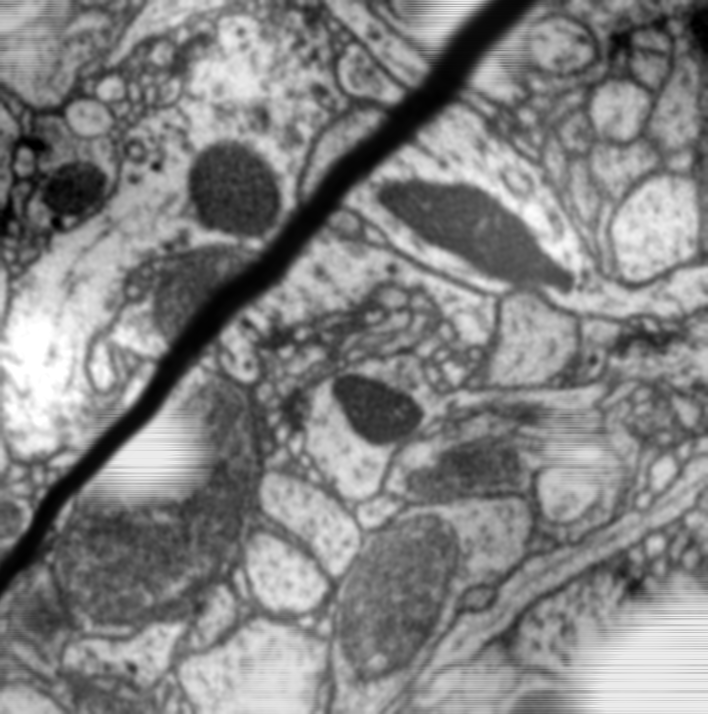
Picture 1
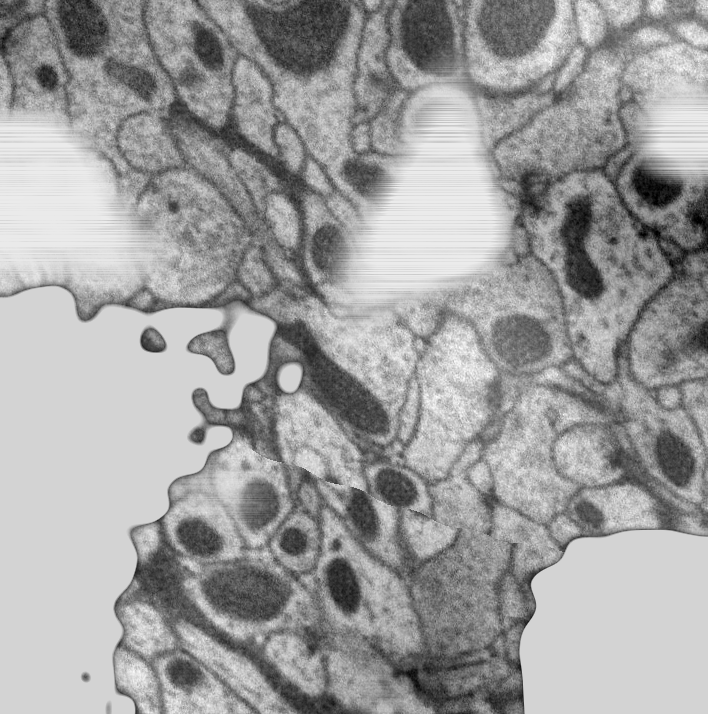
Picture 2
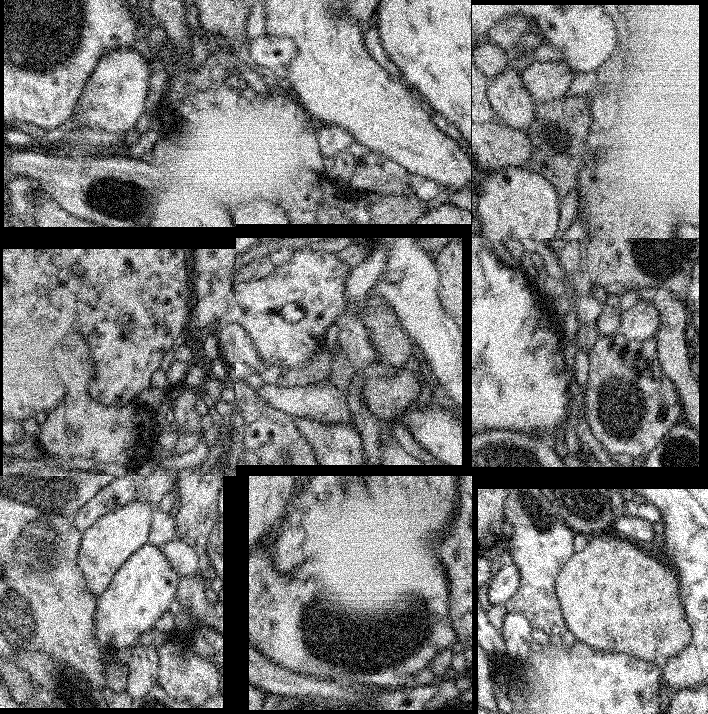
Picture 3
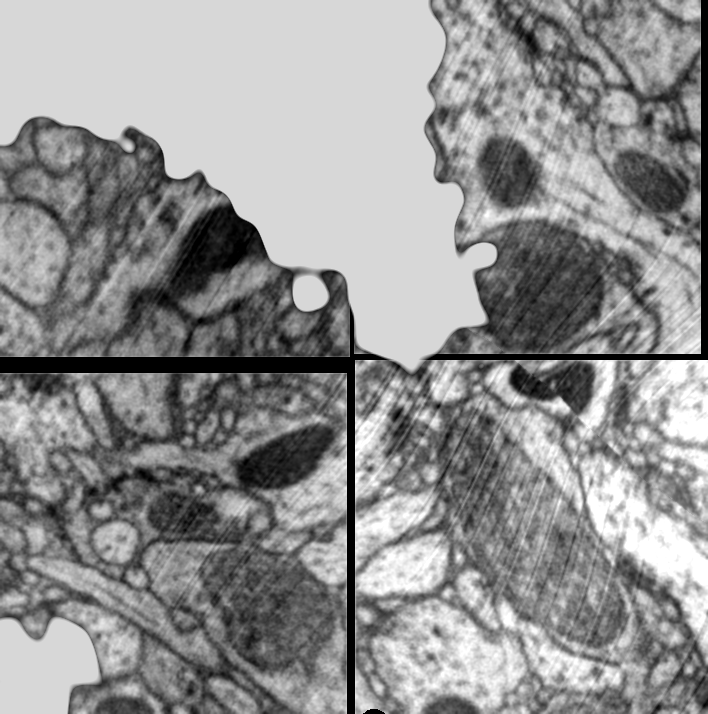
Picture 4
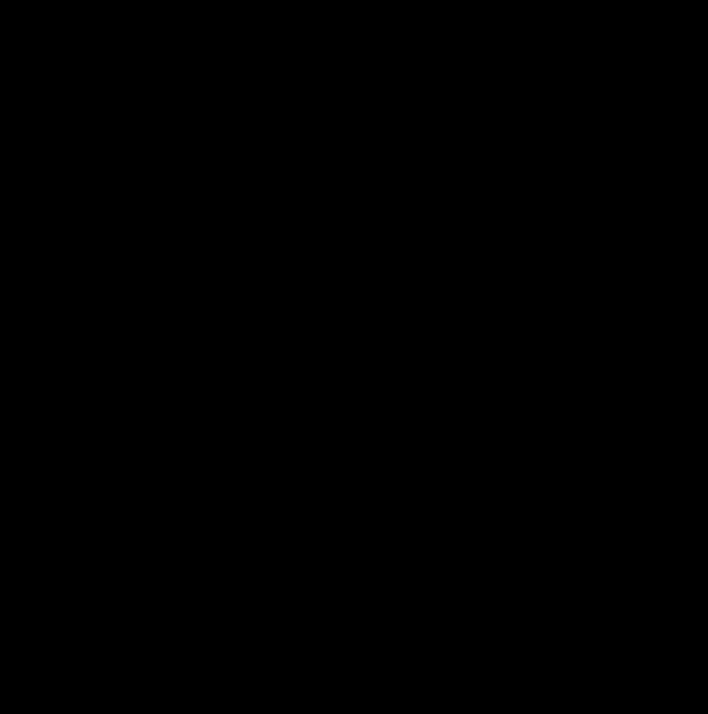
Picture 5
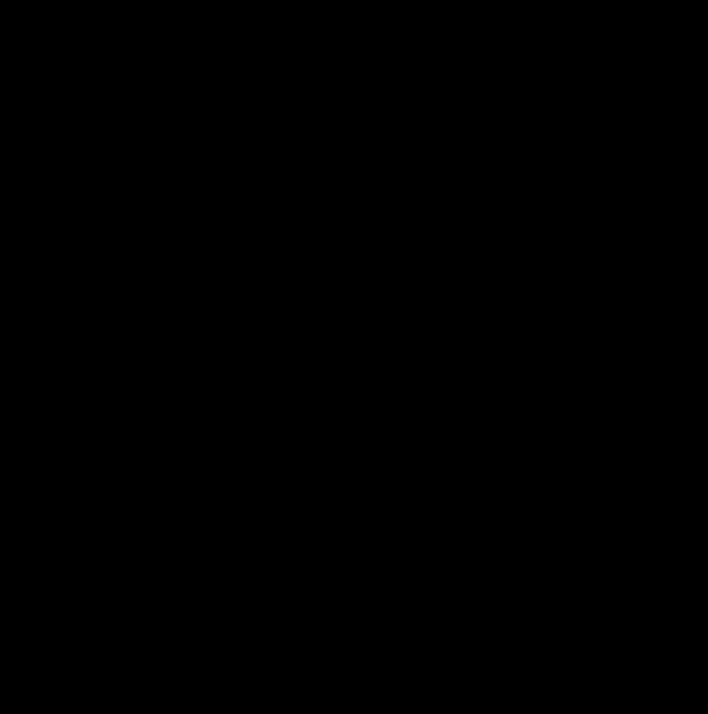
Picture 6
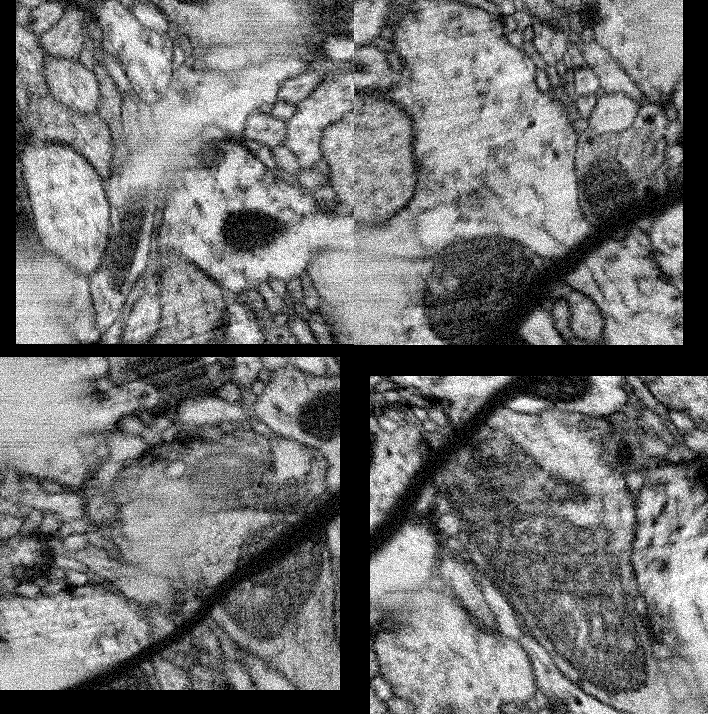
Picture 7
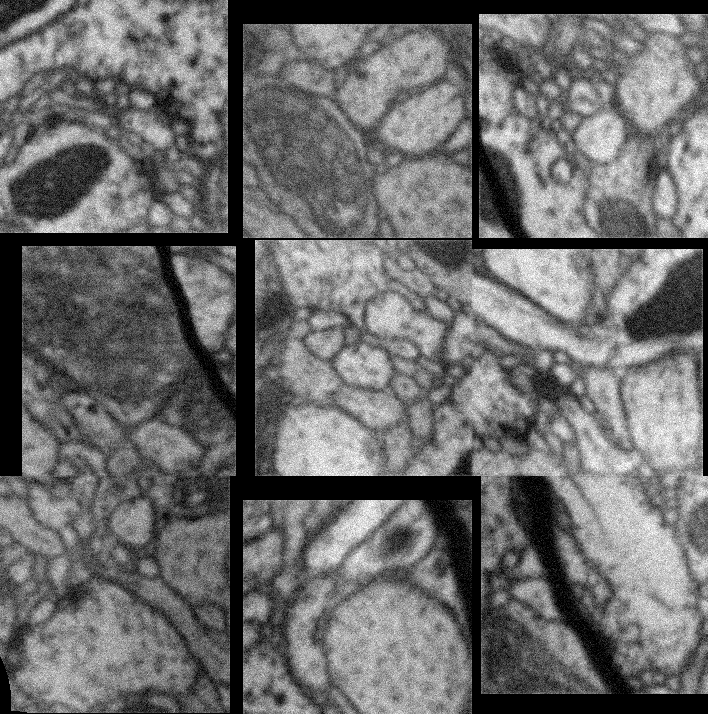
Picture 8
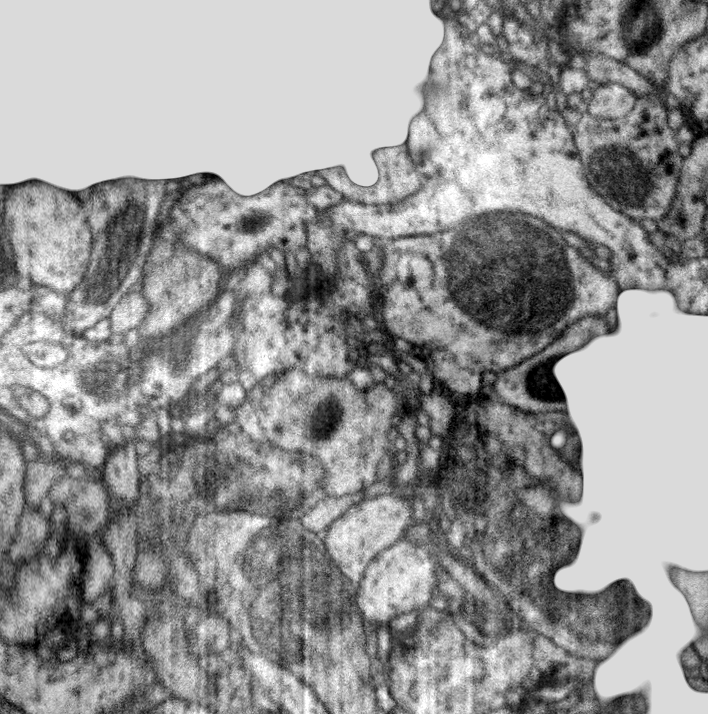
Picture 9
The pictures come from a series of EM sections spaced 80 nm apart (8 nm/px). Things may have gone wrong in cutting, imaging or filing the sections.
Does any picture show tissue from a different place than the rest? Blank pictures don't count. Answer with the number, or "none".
2

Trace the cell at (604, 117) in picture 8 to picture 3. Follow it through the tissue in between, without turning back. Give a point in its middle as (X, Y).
(637, 324)

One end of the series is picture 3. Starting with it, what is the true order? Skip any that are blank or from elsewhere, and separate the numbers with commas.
3, 9, 7, 4, 1, 8

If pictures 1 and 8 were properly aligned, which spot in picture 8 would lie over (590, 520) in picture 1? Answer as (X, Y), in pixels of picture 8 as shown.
(114, 548)

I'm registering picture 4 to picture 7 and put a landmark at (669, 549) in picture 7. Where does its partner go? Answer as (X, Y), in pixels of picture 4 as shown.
(613, 510)

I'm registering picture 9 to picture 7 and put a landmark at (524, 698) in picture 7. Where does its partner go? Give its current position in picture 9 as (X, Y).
(514, 689)

